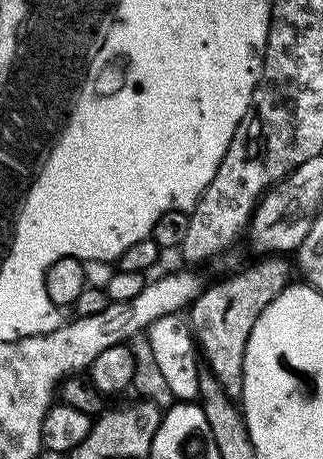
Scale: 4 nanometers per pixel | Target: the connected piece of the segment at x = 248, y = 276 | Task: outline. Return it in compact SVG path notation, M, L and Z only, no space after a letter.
M264 256L261 262L256 262L253 266L248 266L245 270L240 270L237 274L232 274L229 278L224 278L221 282L216 282L213 286L205 285L199 297L192 303L188 318L195 334L199 349L204 350L208 364L216 376L217 385L231 398L238 398L244 391L244 362L246 344L249 342L250 332L253 331L254 324L257 323L258 316L285 288L290 285L288 278L288 262L284 256Z

